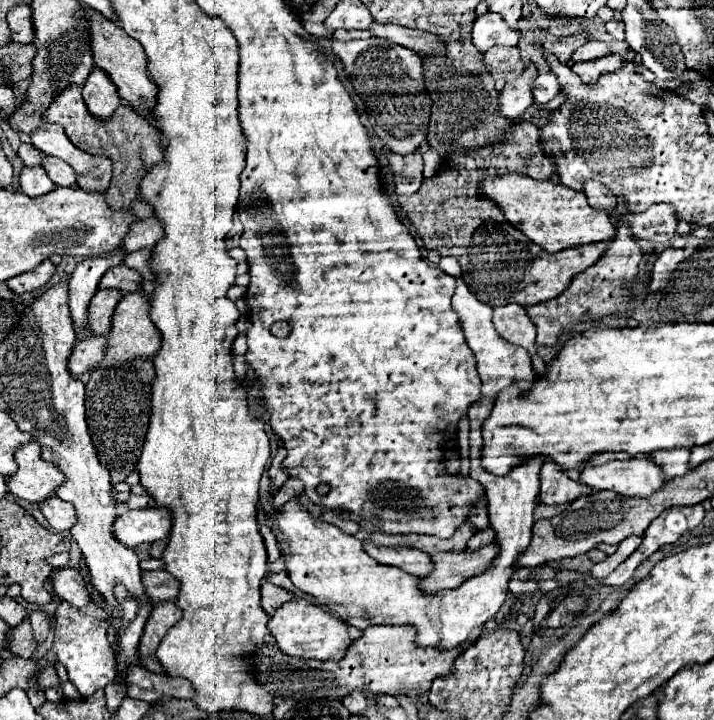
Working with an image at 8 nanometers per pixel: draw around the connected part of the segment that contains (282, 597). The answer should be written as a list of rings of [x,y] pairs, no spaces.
[[[269,581],[261,583],[261,607],[265,609],[265,613],[271,617],[275,613],[277,607],[281,607],[285,601],[291,601],[295,595],[287,589],[281,589]]]

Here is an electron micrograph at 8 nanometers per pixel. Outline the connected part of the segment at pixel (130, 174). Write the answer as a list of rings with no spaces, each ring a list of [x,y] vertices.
[[[69,85],[61,93],[53,97],[53,103],[45,109],[43,117],[47,121],[61,123],[65,127],[67,137],[75,147],[79,147],[85,153],[91,155],[105,155],[113,161],[113,176],[107,189],[107,203],[113,209],[125,209],[131,207],[139,219],[147,219],[153,215],[153,207],[145,201],[141,201],[139,185],[143,175],[165,157],[165,141],[163,133],[155,127],[151,127],[149,121],[145,121],[141,115],[137,115],[129,103],[123,103],[111,117],[97,119],[89,113],[83,97],[81,97],[81,85]]]

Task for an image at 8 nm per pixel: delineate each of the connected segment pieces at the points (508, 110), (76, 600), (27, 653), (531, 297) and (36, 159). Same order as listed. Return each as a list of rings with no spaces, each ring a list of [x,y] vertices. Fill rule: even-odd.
[[[529,63],[519,77],[505,85],[499,95],[499,113],[503,113],[503,117],[519,119],[523,111],[533,103],[533,81],[537,75],[537,67]]]
[[[69,567],[55,569],[51,577],[53,577],[55,593],[63,601],[71,603],[75,609],[81,611],[81,609],[85,609],[91,603],[91,595],[87,591],[87,583],[85,583],[85,579],[81,577],[79,571],[69,569]]]
[[[25,619],[21,625],[17,625],[13,631],[11,631],[11,653],[15,655],[21,655],[21,657],[33,657],[33,653],[37,651],[37,641],[33,637],[33,629],[31,629],[31,623]]]
[[[443,211],[435,217],[413,217],[411,223],[427,249],[437,249],[441,255],[457,257],[461,265],[461,277],[471,293],[491,307],[507,305],[511,301],[531,307],[555,299],[567,289],[575,273],[587,269],[601,257],[601,253],[605,253],[605,243],[571,247],[557,253],[547,253],[543,249],[535,251],[533,243],[521,241],[525,235],[513,235],[513,225],[503,221],[501,211],[489,219],[485,219],[481,213],[473,215],[469,211],[461,211],[453,215]],[[529,249],[531,253],[521,253]]]
[[[21,143],[17,155],[21,157],[21,161],[27,165],[27,167],[35,167],[35,165],[43,165],[43,159],[47,157],[45,153],[41,153],[39,149],[35,149],[31,143]]]

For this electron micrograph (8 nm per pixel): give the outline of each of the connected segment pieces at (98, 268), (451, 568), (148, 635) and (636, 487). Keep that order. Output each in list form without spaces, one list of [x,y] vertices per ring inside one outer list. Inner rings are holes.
[[[113,255],[113,257],[87,257],[81,263],[77,263],[71,279],[69,279],[69,309],[71,319],[77,331],[85,331],[89,327],[89,303],[95,295],[99,281],[103,273],[119,265],[125,255]]]
[[[491,543],[477,551],[463,551],[463,553],[437,553],[433,555],[435,569],[431,575],[421,579],[421,589],[425,591],[443,591],[455,589],[469,577],[481,575],[493,559],[499,555],[499,545]]]
[[[161,601],[153,607],[151,617],[145,625],[141,643],[139,643],[139,659],[141,665],[147,667],[153,673],[165,673],[165,667],[161,665],[161,661],[155,657],[155,651],[161,643],[161,639],[165,637],[165,633],[175,625],[175,621],[179,621],[183,617],[181,609],[175,605],[175,601]]]
[[[637,455],[627,461],[609,461],[599,467],[587,465],[579,481],[593,489],[611,489],[625,497],[649,497],[665,485],[667,477],[647,455]]]

